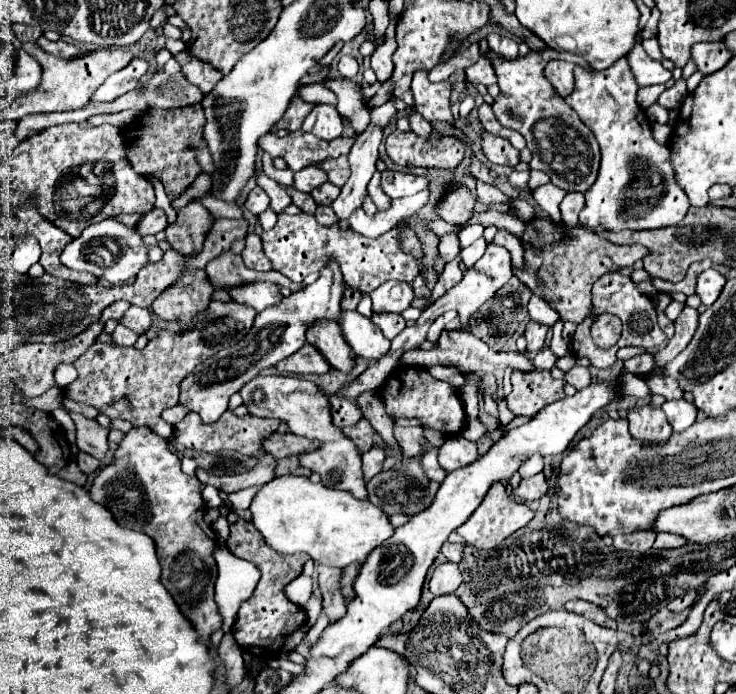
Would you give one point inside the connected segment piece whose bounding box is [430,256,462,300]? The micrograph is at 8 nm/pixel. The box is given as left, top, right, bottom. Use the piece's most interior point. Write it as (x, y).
(451, 275)

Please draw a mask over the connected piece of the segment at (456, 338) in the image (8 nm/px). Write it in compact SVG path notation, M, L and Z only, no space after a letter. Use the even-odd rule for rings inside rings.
M442 330L436 350L408 350L402 354L402 360L408 366L424 366L426 364L426 368L430 368L434 364L442 364L442 366L452 364L452 366L458 366L460 372L476 372L478 376L484 376L496 368L508 368L508 366L512 366L514 370L522 370L522 372L534 370L532 362L524 354L520 354L520 352L512 352L512 354L510 352L494 352L480 338L476 338L468 332L462 332L462 330Z

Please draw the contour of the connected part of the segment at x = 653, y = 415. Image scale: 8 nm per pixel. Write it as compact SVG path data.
M650 404L642 408L632 408L628 412L628 422L630 422L630 434L638 442L644 444L666 444L672 436L672 428L662 414L660 408L652 408Z

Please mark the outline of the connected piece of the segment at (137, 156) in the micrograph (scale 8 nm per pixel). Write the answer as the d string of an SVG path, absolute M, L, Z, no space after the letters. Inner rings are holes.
M192 104L192 106L172 108L172 110L162 110L162 108L144 110L144 114L140 114L136 122L132 122L124 130L124 136L128 138L126 142L128 162L136 172L144 176L152 174L154 178L158 178L170 202L174 202L200 174L192 150L198 144L204 144L202 126L204 126L204 110L200 108L200 104ZM184 158L192 158L192 160L184 162Z

